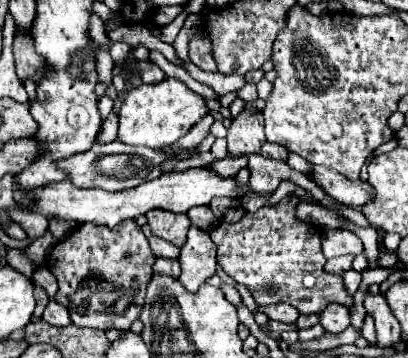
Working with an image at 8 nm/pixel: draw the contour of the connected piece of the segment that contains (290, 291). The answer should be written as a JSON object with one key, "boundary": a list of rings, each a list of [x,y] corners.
{"boundary":[[[292,194],[282,198],[274,206],[262,206],[254,214],[246,212],[238,222],[220,222],[216,230],[210,232],[210,238],[218,248],[218,264],[230,278],[234,278],[238,284],[244,284],[250,290],[258,306],[286,302],[294,306],[300,314],[320,314],[330,302],[338,302],[352,308],[352,296],[344,290],[342,276],[330,276],[324,272],[326,258],[320,248],[320,238],[322,238],[320,226],[300,220],[296,216],[296,206],[298,206],[298,196]]]}

